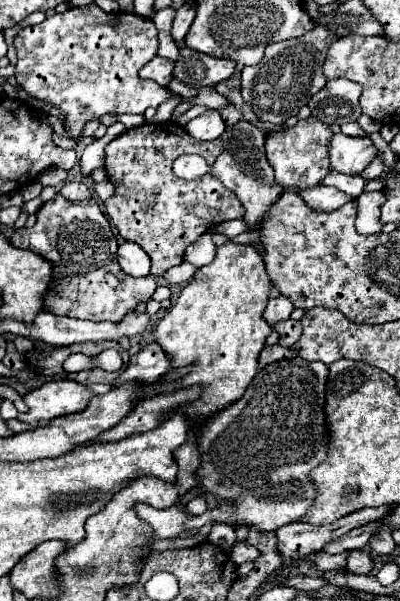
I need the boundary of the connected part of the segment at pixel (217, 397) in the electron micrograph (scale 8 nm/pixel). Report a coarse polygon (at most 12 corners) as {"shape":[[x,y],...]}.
{"shape":[[226,241],[154,341],[184,407],[210,417],[258,373],[272,279],[258,249]]}

